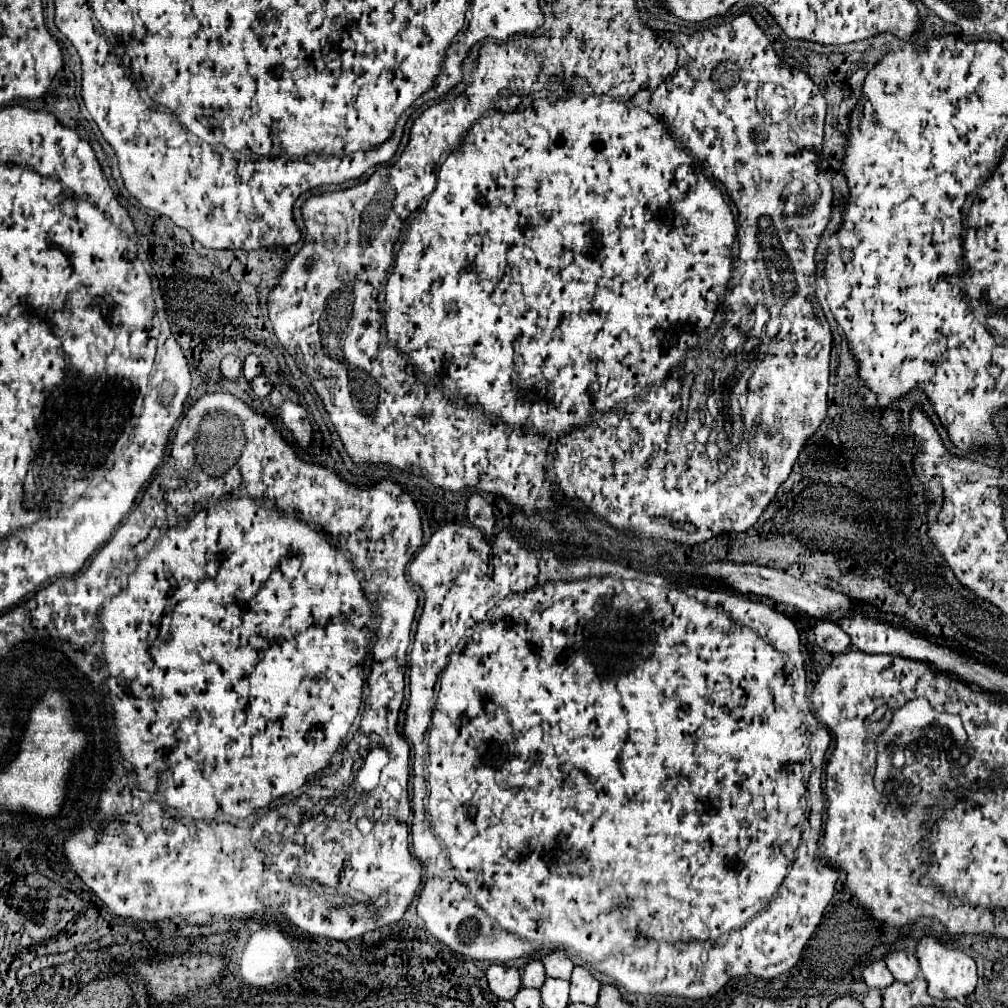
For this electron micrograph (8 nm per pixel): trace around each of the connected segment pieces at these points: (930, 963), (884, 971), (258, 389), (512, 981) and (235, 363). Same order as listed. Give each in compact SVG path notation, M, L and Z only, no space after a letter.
M924 935L916 945L916 957L920 961L920 973L928 981L928 995L936 999L964 999L976 989L976 963L970 955L958 949L948 949L934 935Z
M874 959L868 965L864 965L862 979L868 987L876 987L876 989L886 989L894 981L892 973L888 971L888 967L882 959Z
M264 375L254 377L254 379L250 381L250 385L252 385L252 391L254 391L258 397L266 397L266 395L272 391L272 385L270 385L270 381L268 381Z
M494 963L486 969L486 981L496 997L512 999L512 995L516 995L516 989L520 989L520 971Z
M226 355L226 357L220 361L220 371L222 371L224 377L236 379L236 377L242 373L242 361L240 361L236 355Z

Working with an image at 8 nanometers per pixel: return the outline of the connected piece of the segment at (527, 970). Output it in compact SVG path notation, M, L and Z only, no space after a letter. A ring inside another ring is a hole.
M530 959L522 969L522 985L540 989L540 983L544 983L544 965L538 959Z

